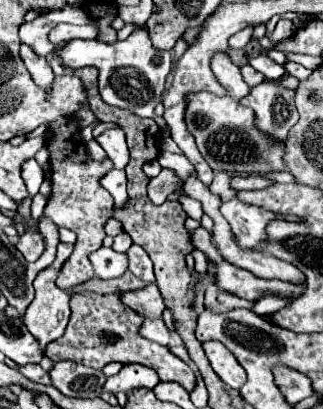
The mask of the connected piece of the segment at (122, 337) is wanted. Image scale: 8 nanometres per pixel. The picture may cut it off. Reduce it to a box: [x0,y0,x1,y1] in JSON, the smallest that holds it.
[45,292,193,392]

